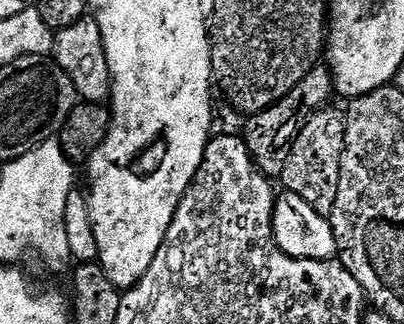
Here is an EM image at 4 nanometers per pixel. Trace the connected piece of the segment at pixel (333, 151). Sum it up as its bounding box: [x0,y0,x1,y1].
[279,108,345,216]

